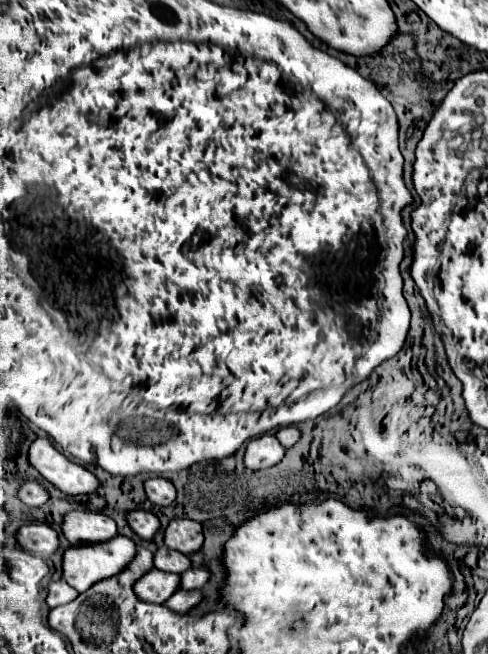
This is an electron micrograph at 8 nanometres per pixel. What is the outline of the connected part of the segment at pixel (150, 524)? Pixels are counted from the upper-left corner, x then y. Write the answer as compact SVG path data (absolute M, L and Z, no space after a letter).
M136 509L136 511L128 511L126 513L126 521L130 525L130 529L140 535L142 539L152 539L154 533L158 531L160 523L158 523L158 517L152 515L150 511L144 511L144 509Z

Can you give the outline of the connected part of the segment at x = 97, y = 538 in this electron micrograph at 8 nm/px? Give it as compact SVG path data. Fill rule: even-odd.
M68 511L62 517L62 533L70 545L86 545L108 541L118 533L118 529L116 523L104 513Z

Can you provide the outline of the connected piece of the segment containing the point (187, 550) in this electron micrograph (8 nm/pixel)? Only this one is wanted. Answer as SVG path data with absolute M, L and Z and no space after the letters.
M172 519L164 531L164 543L174 551L190 555L204 543L202 525L192 519Z

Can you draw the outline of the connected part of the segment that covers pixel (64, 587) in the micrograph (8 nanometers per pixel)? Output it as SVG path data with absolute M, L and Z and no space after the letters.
M60 579L60 581L56 581L56 583L50 583L46 603L50 605L50 609L54 609L54 607L58 607L58 605L64 605L64 603L76 599L76 597L78 597L78 591L72 589L66 581Z

